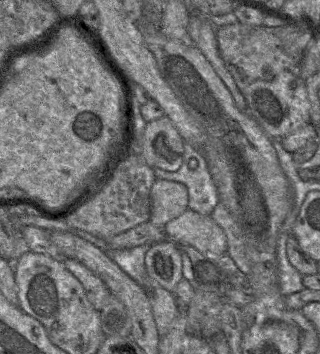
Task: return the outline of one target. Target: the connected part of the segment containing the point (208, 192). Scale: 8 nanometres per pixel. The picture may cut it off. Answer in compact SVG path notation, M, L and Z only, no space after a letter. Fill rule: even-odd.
M184 143L183 162L175 172L153 169L156 179L184 184L188 189L188 209L204 216L210 216L220 202L217 188L203 154Z

